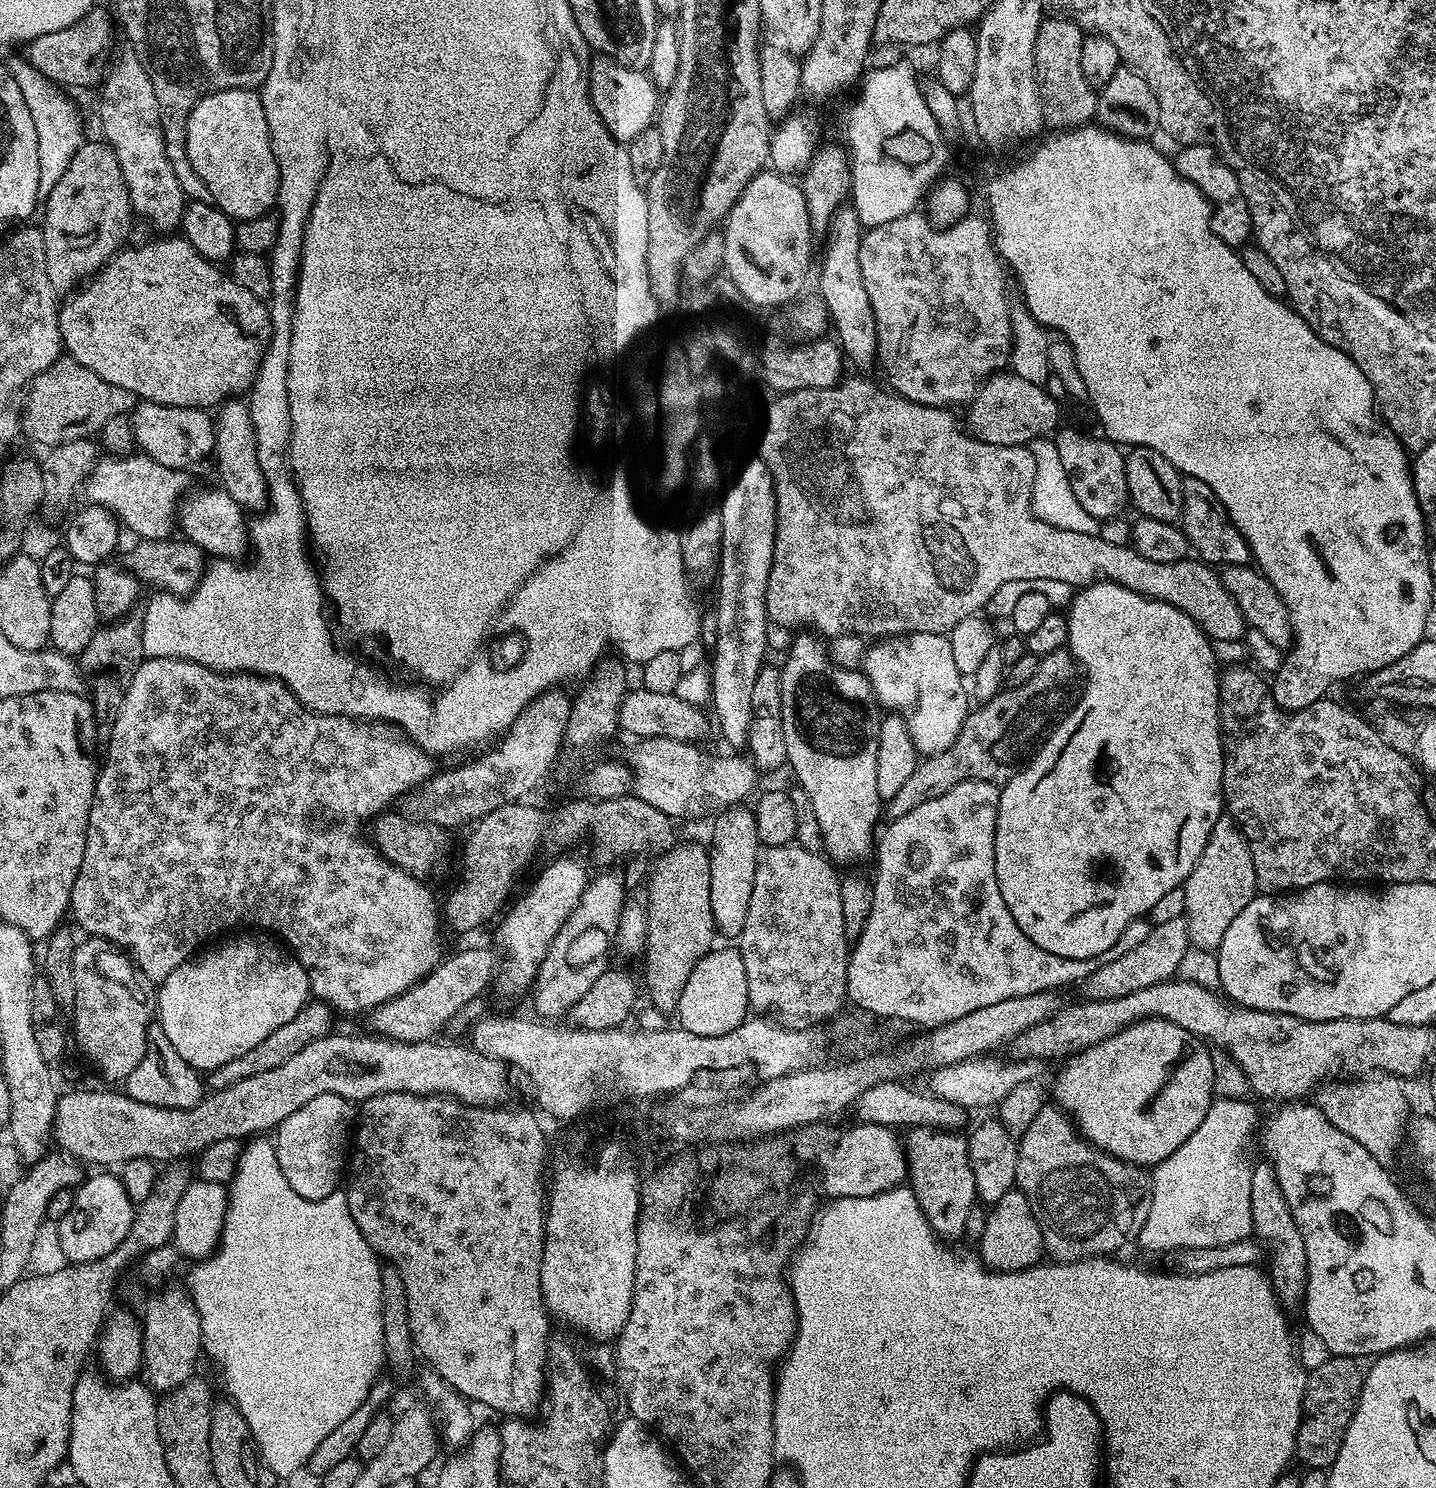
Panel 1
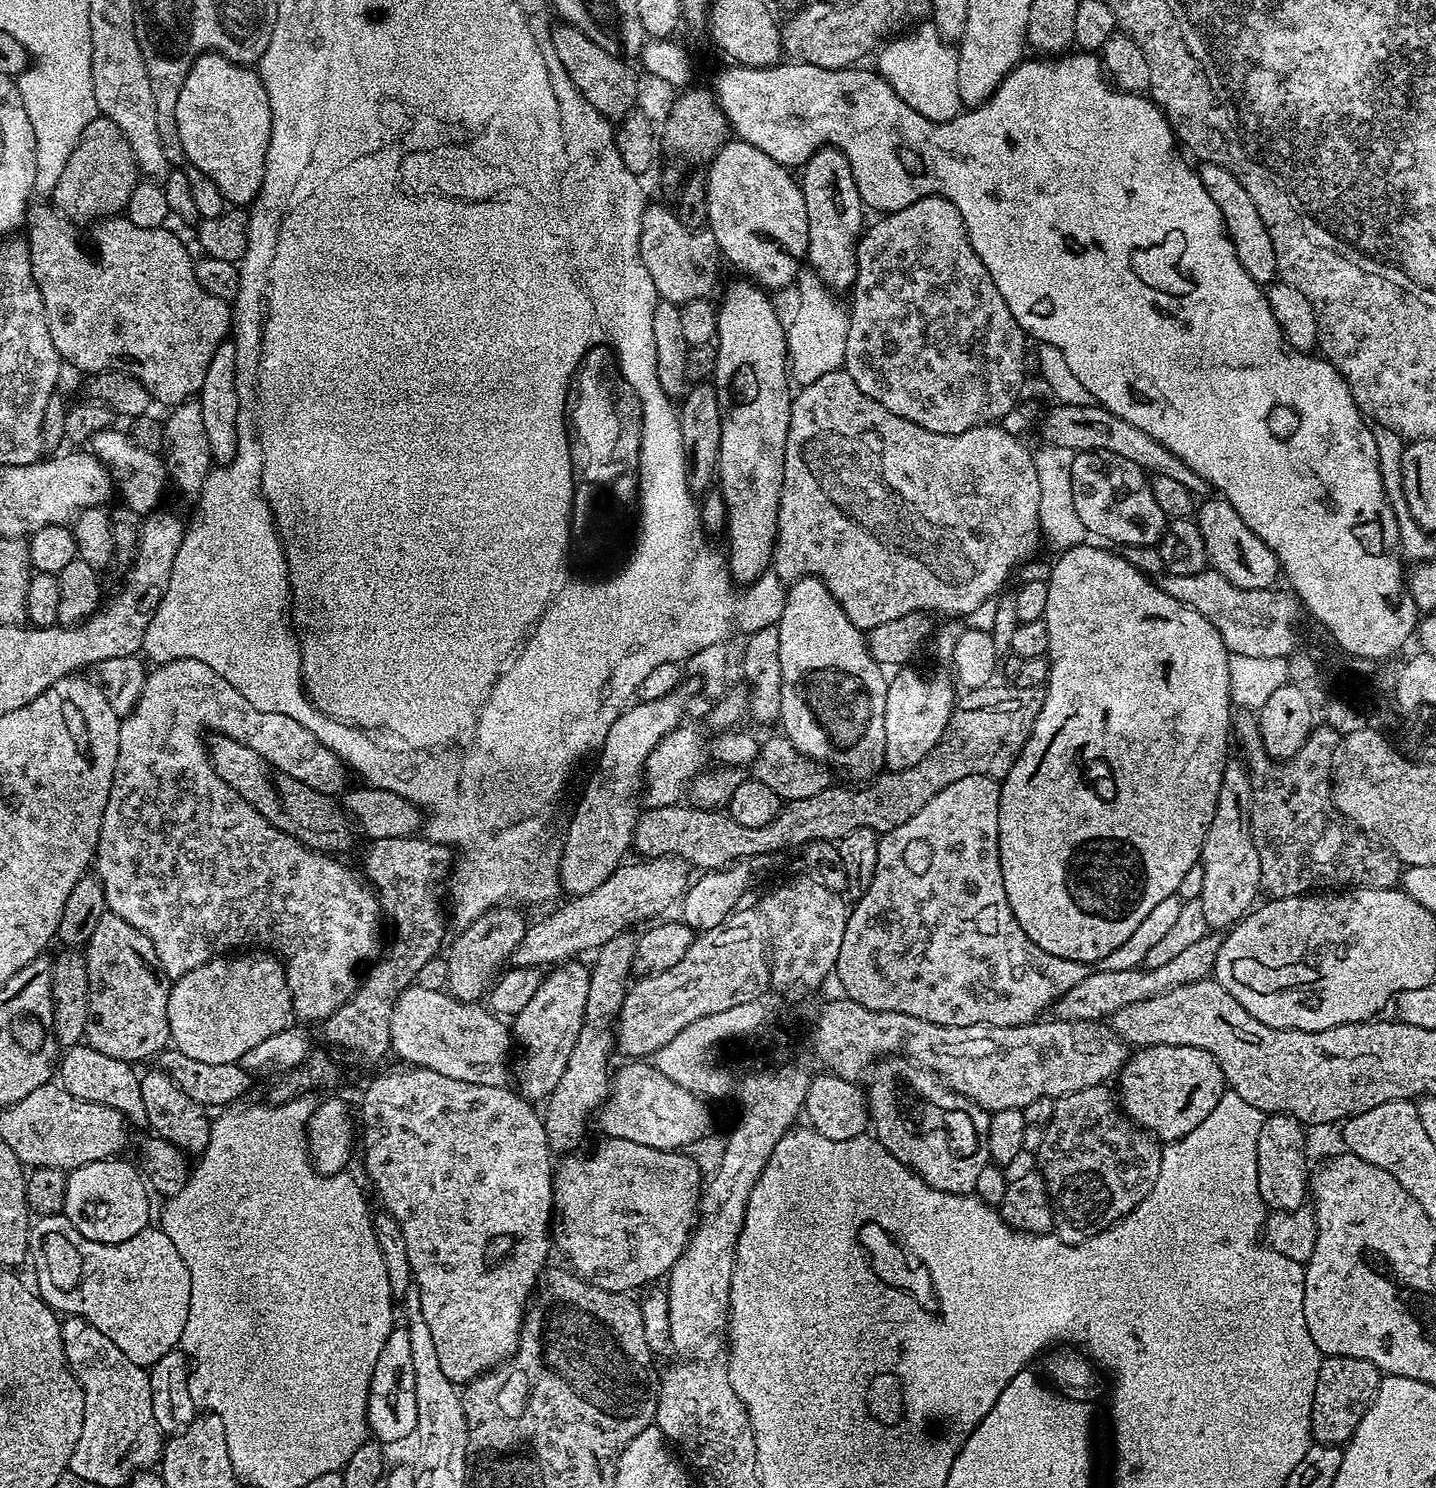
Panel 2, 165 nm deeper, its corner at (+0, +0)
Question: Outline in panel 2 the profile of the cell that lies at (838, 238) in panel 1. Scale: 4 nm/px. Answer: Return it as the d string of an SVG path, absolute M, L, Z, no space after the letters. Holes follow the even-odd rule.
M825 146L802 165L801 172L798 183L806 202L807 263L812 263L815 279L821 280L825 288L836 294L847 293L856 283L856 245L866 228L866 205L854 182L850 162L839 148Z

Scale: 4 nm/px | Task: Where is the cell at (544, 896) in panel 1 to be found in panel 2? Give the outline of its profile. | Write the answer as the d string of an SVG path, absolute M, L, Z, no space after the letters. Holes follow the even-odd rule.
M677 690L666 694L666 698L658 698L654 702L636 702L627 710L621 712L615 720L614 726L606 734L604 743L598 749L600 765L596 773L588 780L584 788L584 797L576 804L576 813L568 824L567 836L562 842L560 856L560 886L569 897L585 896L590 890L602 886L606 878L610 878L621 864L625 863L624 856L633 847L636 838L636 821L642 815L642 804L636 801L636 795L641 795L644 788L644 763L650 758L650 754L660 745L660 741L666 736L673 735L676 727L684 720L684 707L688 700L683 696L683 691Z

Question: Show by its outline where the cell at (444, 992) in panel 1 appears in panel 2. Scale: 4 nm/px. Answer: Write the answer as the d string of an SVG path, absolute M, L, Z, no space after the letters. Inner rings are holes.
M654 856L640 863L644 864L631 864L631 862L621 864L610 878L606 878L606 882L602 882L602 886L590 890L585 896L571 897L567 901L569 904L542 920L534 922L532 920L527 925L525 936L516 948L515 967L540 970L543 969L543 964L548 964L547 966L563 965L573 958L580 958L583 952L595 953L603 944L610 942L610 938L627 933L631 929L628 928L631 924L636 924L639 920L649 919L648 921L651 921L653 918L663 917L665 915L663 912L667 908L672 908L675 904L677 907L690 887L690 879L688 880L690 865L680 856Z

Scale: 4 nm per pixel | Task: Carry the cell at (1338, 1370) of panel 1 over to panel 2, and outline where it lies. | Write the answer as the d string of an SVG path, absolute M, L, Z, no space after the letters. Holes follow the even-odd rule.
M1324 1356L1318 1370L1312 1403L1312 1439L1318 1444L1347 1445L1358 1422L1372 1404L1380 1388L1382 1373L1379 1368L1362 1358L1349 1356Z

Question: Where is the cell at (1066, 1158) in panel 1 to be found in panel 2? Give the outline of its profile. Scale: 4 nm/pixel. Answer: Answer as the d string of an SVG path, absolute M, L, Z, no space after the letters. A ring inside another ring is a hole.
M1099 1084L1059 1097L1046 1138L1034 1153L1052 1206L1054 1235L1067 1244L1081 1244L1121 1223L1158 1182L1161 1145L1124 1115L1117 1093L1110 1089Z

